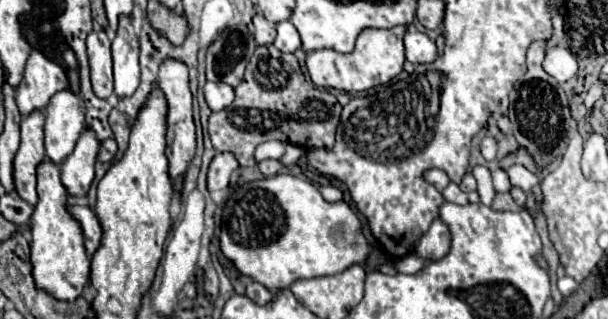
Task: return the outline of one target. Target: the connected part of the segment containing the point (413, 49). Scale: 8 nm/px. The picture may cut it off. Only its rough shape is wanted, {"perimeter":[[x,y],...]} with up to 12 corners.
{"perimeter":[[416,28],[404,34],[406,60],[436,60],[436,44]]}

